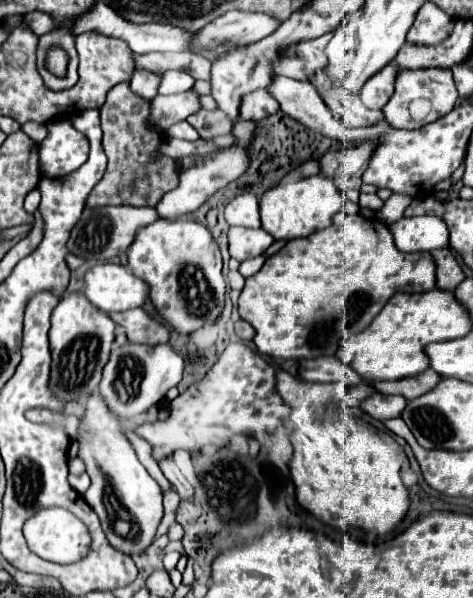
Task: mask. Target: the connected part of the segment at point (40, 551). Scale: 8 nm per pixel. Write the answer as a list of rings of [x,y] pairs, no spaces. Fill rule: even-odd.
[[[56,506],[38,510],[34,516],[30,516],[24,524],[24,536],[26,536],[28,548],[36,556],[56,562],[56,564],[72,564],[72,562],[86,558],[91,545],[91,536],[84,522],[76,518],[74,514],[70,514],[68,510],[56,508]]]

